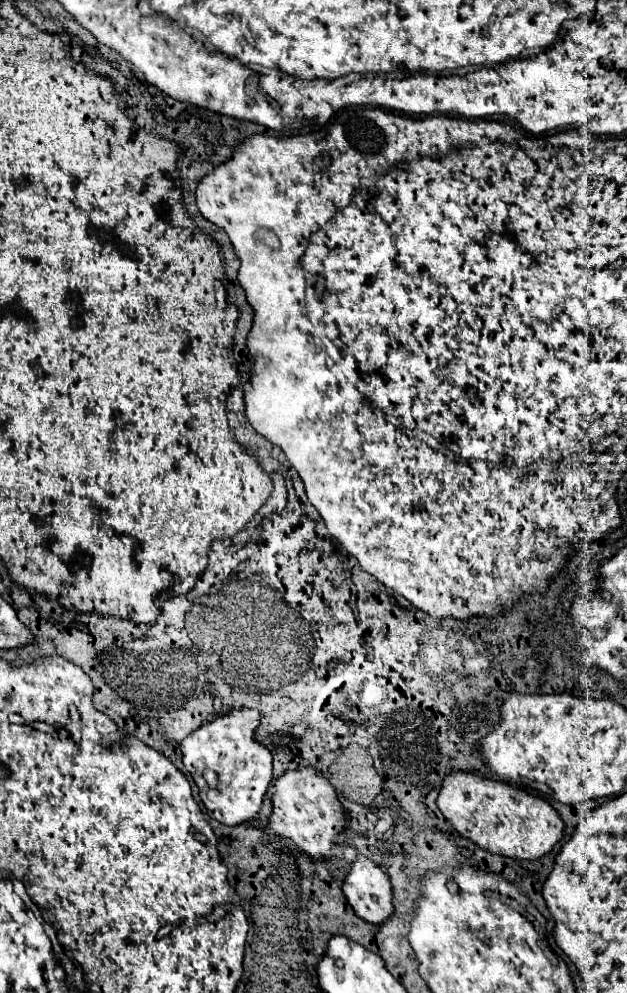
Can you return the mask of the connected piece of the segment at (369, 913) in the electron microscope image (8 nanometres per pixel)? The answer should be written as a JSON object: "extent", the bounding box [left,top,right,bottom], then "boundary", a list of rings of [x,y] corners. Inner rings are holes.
{"extent":[342,856,392,926],"boundary":[[[358,856],[352,864],[342,890],[358,918],[378,926],[392,916],[390,878],[366,856]]]}

